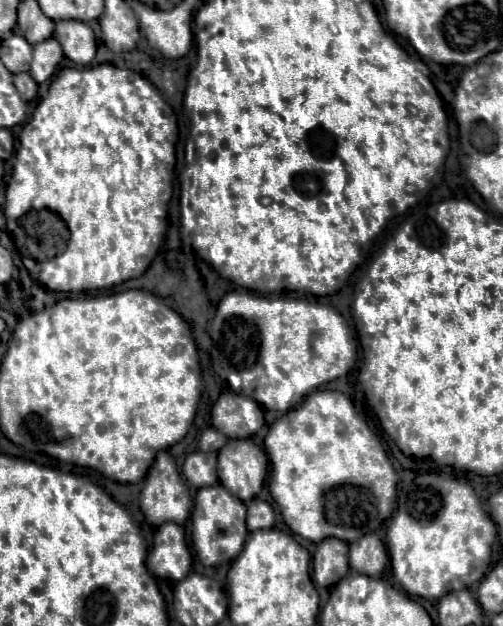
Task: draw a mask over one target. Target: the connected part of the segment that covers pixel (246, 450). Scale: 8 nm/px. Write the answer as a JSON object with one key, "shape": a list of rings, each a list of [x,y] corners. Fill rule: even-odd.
{"shape":[[[235,439],[219,451],[217,475],[227,491],[233,491],[233,495],[247,503],[261,493],[267,463],[265,451],[251,439]]]}

